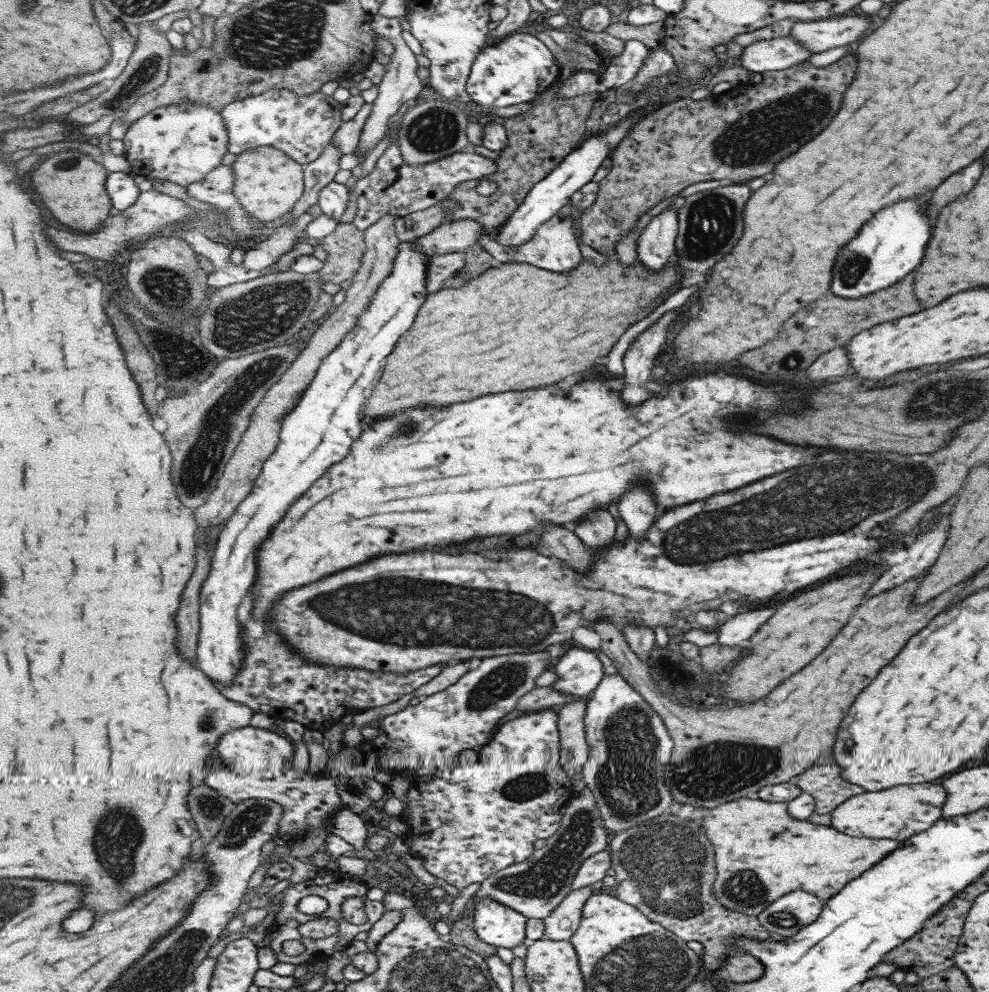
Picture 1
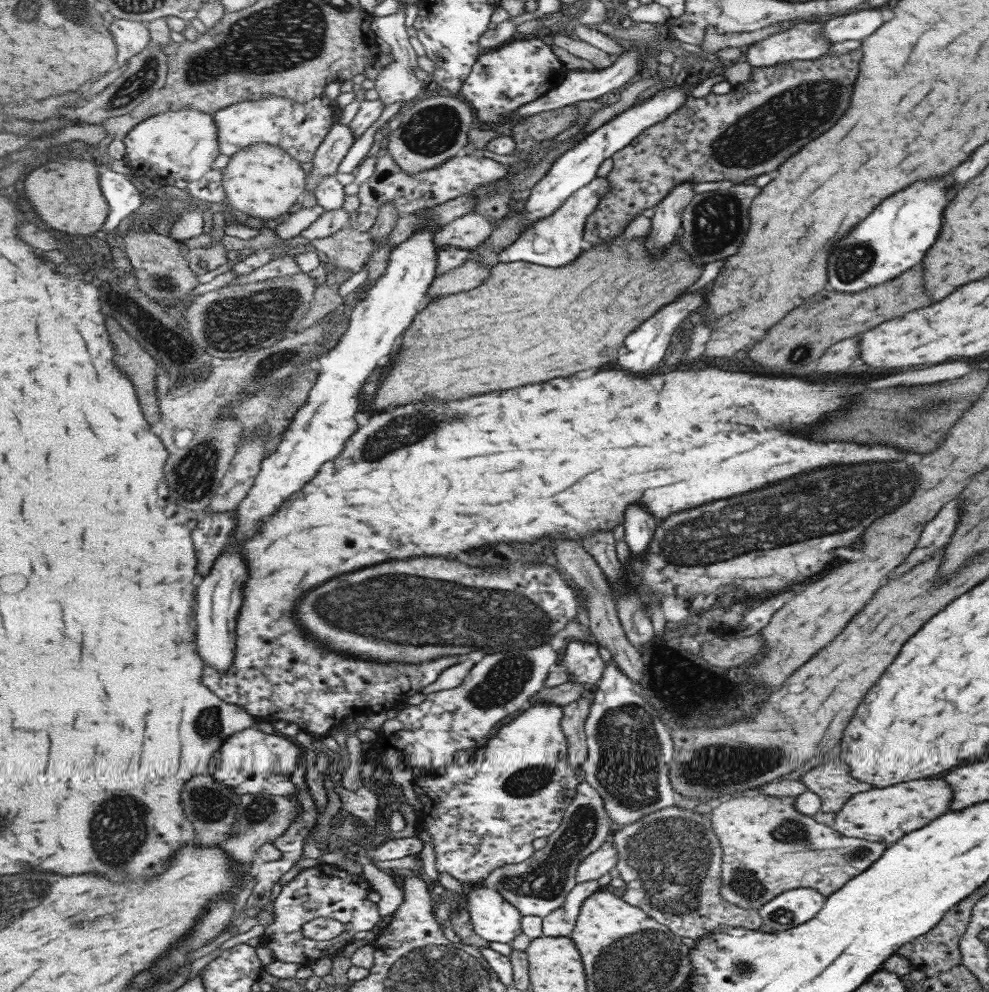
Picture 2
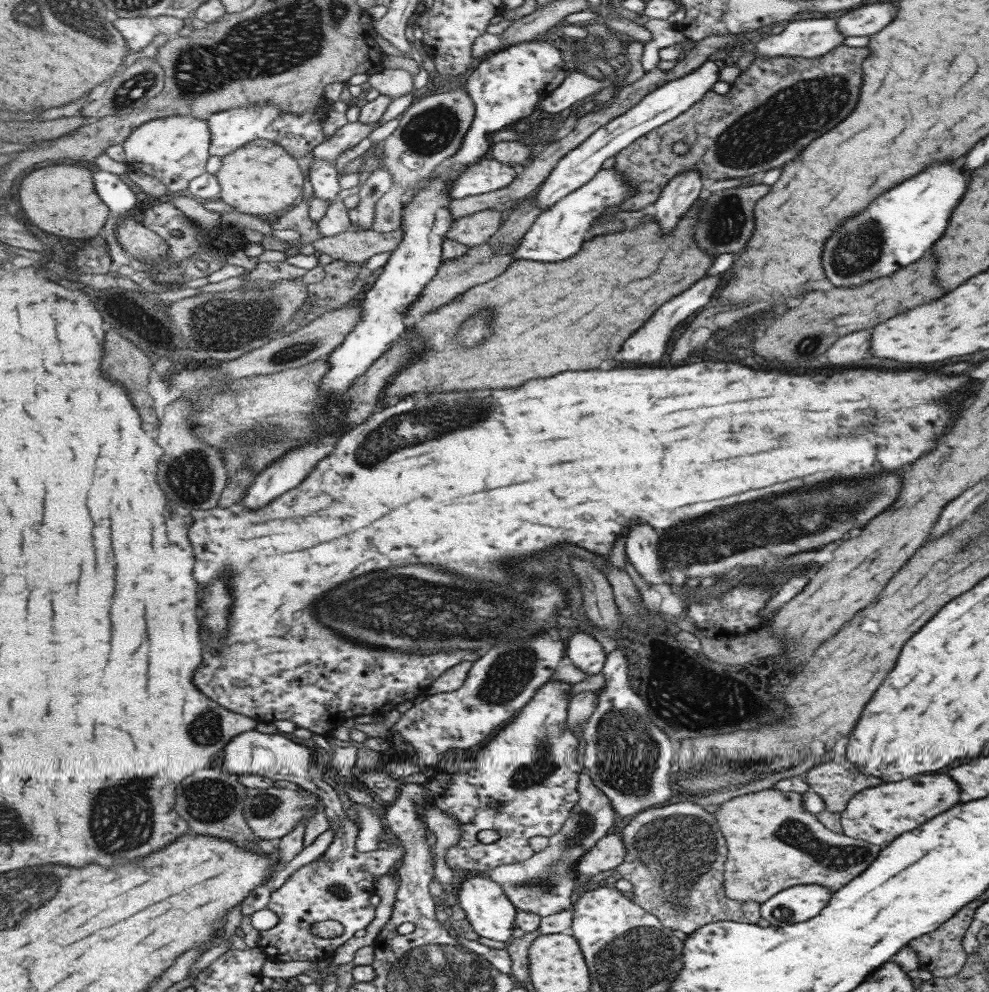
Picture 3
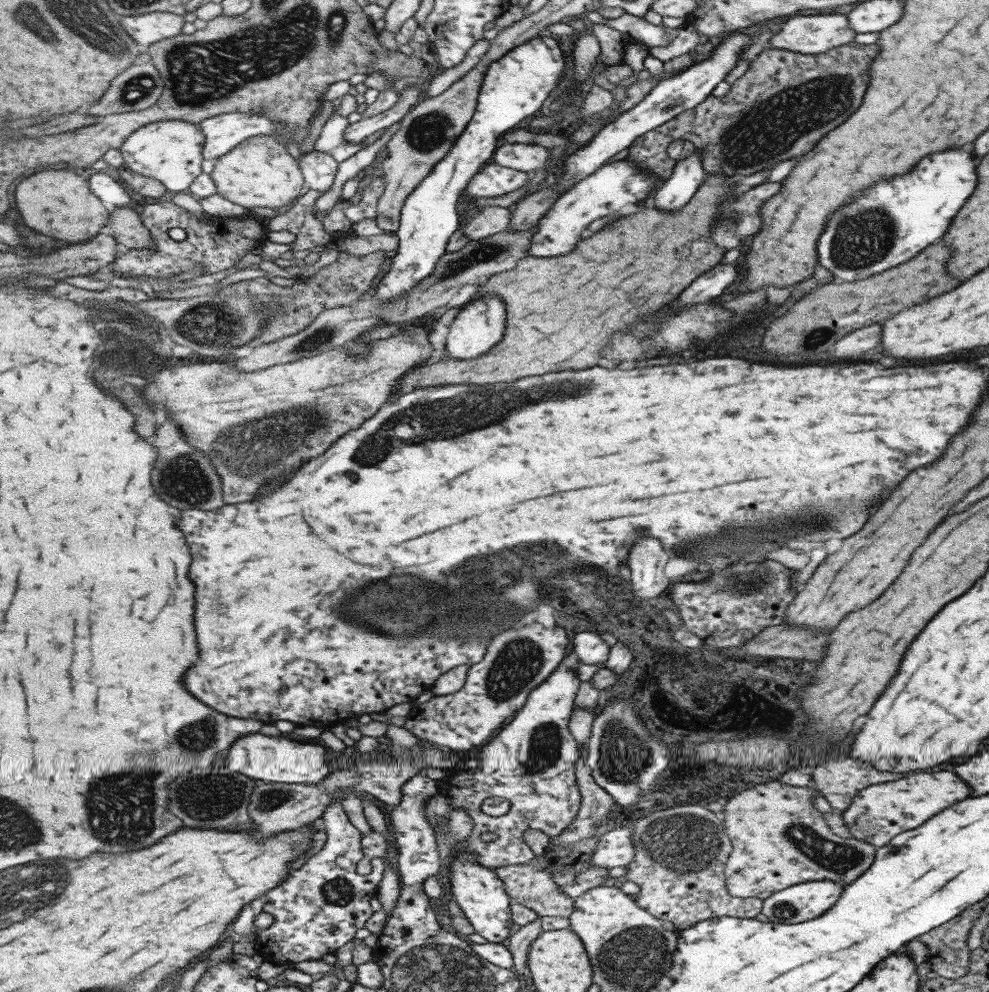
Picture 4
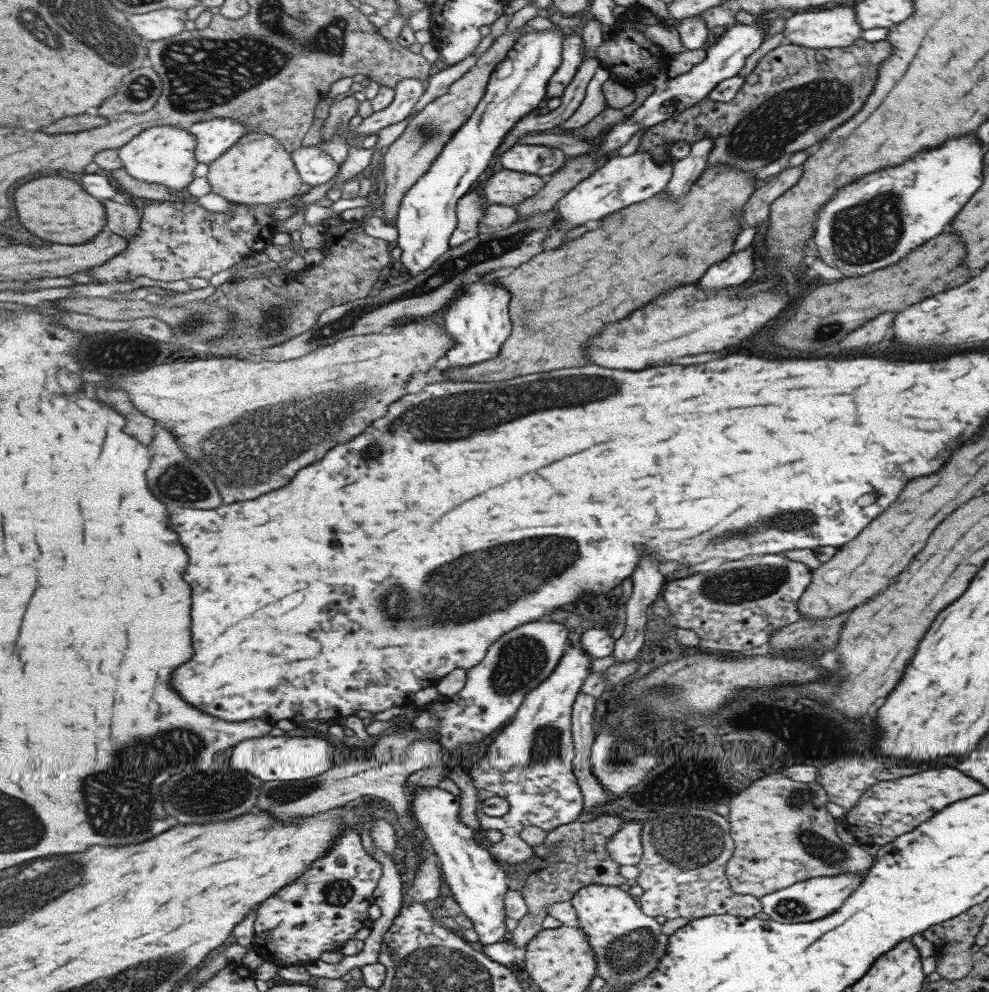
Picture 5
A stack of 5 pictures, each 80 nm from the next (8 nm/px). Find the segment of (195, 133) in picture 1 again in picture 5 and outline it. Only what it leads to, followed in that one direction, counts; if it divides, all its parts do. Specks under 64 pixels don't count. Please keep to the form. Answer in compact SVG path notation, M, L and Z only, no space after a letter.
M160 125L149 128L119 149L124 169L133 177L151 184L161 184L174 193L188 188L195 179L198 140L193 132L179 126Z

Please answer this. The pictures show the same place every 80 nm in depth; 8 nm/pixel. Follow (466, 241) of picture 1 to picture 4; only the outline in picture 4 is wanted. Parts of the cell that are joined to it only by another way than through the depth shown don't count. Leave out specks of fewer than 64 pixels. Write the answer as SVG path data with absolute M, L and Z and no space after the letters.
M485 207L468 220L464 226L465 234L474 241L506 231L510 228L512 211L512 208Z

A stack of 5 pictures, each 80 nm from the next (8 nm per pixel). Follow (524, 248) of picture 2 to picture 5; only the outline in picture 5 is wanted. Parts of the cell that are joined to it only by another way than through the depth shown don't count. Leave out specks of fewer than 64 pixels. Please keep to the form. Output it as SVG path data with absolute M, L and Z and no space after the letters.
M635 151L628 156L618 154L609 156L587 180L578 184L558 202L557 206L562 216L558 220L558 226L550 232L544 242L544 250L554 251L565 245L565 232L569 232L571 228L581 226L581 224L600 223L602 219L615 211L650 200L654 195L661 193L670 182L672 173L670 170L674 161L675 159L669 155L666 163L656 163L645 151Z

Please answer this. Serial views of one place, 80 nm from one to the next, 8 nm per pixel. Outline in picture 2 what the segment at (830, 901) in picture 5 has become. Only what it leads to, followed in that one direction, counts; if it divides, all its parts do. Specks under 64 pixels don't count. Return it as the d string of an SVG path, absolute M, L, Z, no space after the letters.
M793 888L762 904L758 915L767 930L786 931L813 918L821 910L824 899L813 888Z

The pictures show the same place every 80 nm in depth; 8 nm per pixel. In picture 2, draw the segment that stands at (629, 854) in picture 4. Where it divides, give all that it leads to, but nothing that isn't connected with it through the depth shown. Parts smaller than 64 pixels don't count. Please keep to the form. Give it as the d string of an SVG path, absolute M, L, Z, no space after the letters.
M605 841L593 854L584 858L578 866L577 882L599 880L601 876L605 876L607 870L611 870L615 866L617 855L613 842Z

